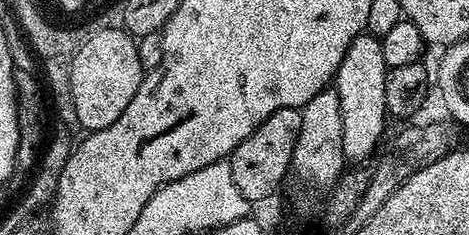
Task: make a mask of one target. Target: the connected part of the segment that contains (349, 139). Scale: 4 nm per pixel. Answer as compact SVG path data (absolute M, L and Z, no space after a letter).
M362 33L348 46L333 82L343 114L343 151L351 163L364 162L375 149L385 127L386 73L388 67L378 36Z

